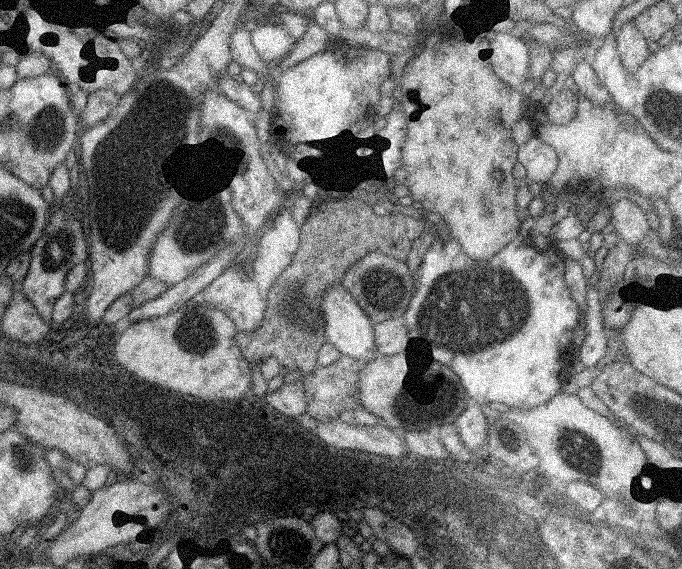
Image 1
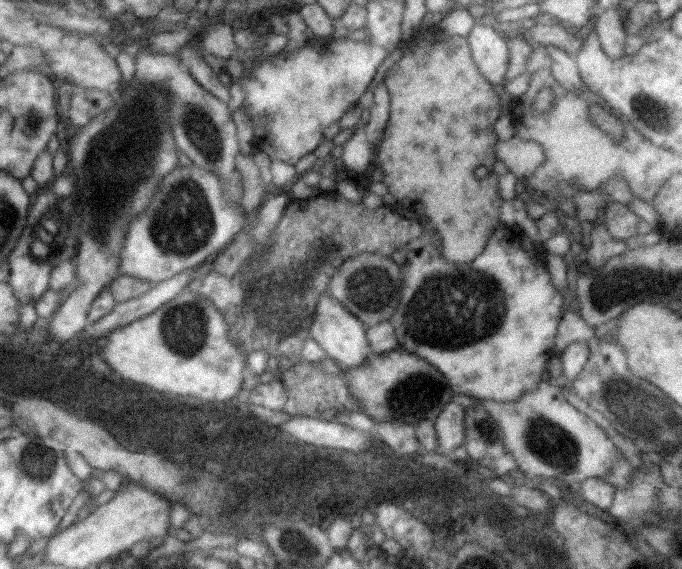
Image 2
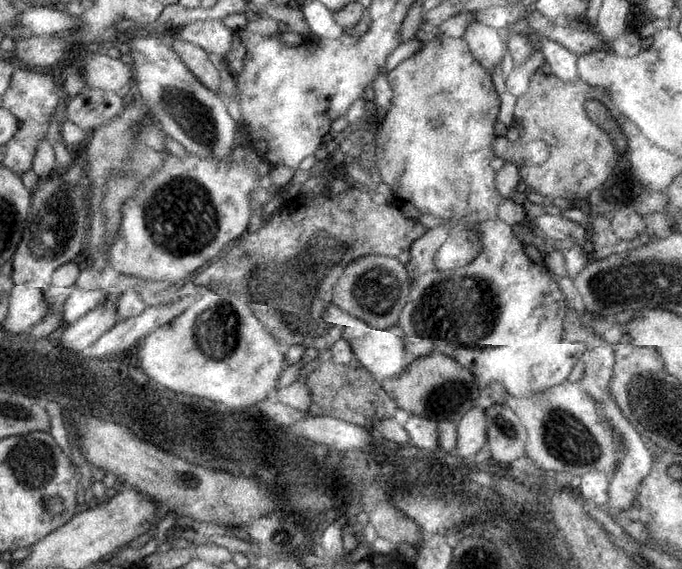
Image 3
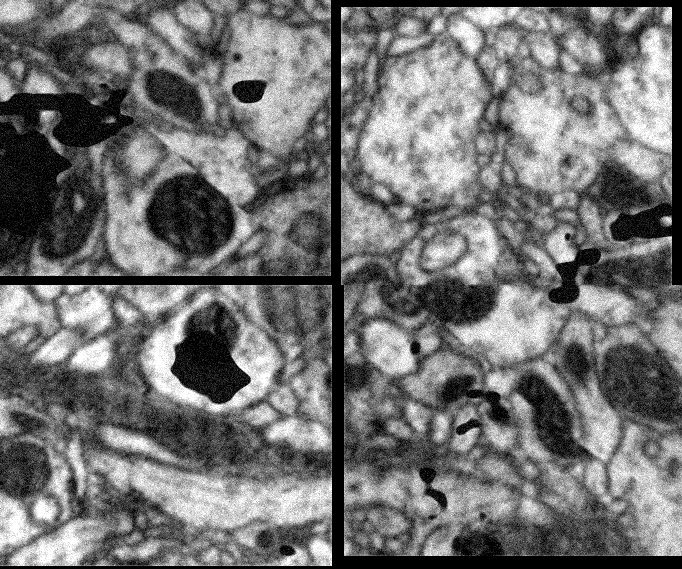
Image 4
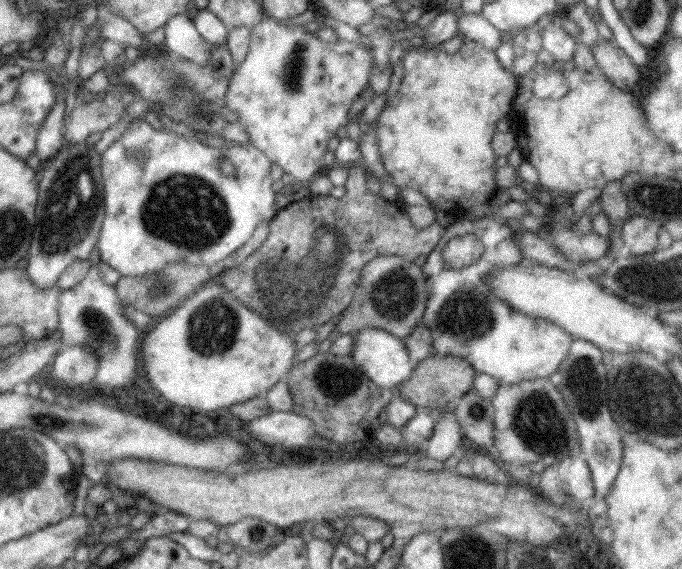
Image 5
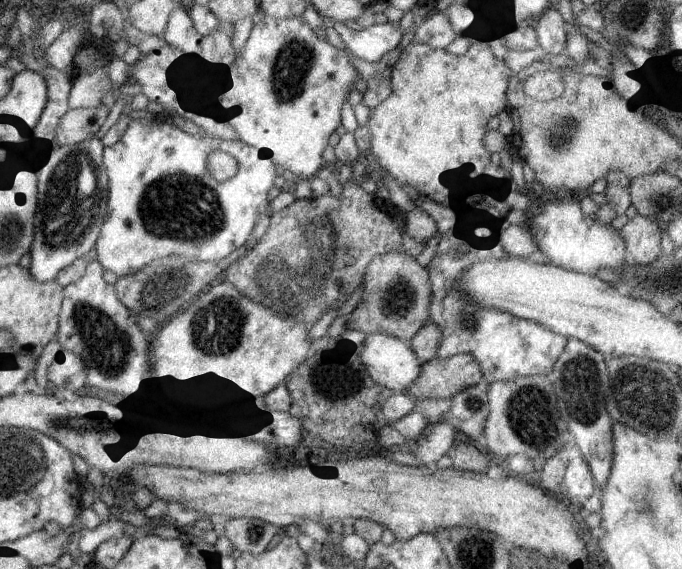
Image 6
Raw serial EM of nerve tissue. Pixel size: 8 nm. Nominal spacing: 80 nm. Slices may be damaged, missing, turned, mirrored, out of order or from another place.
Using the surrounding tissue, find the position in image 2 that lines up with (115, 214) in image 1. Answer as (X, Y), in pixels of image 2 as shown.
(99, 212)

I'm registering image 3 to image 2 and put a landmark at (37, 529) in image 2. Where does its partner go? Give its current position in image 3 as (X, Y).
(34, 528)

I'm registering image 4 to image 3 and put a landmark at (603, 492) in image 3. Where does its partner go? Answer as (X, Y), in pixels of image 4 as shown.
(604, 486)

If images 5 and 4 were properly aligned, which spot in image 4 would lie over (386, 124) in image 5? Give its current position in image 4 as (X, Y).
(363, 121)

